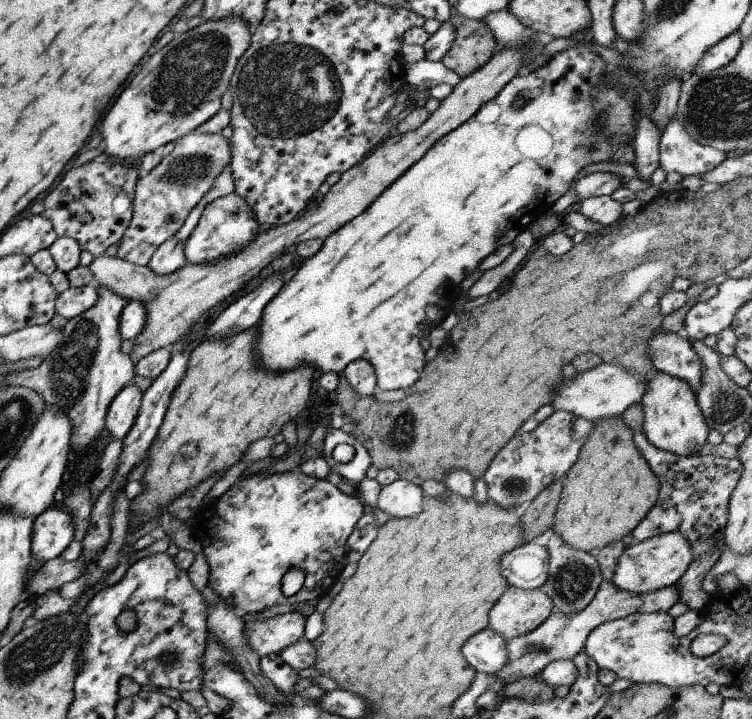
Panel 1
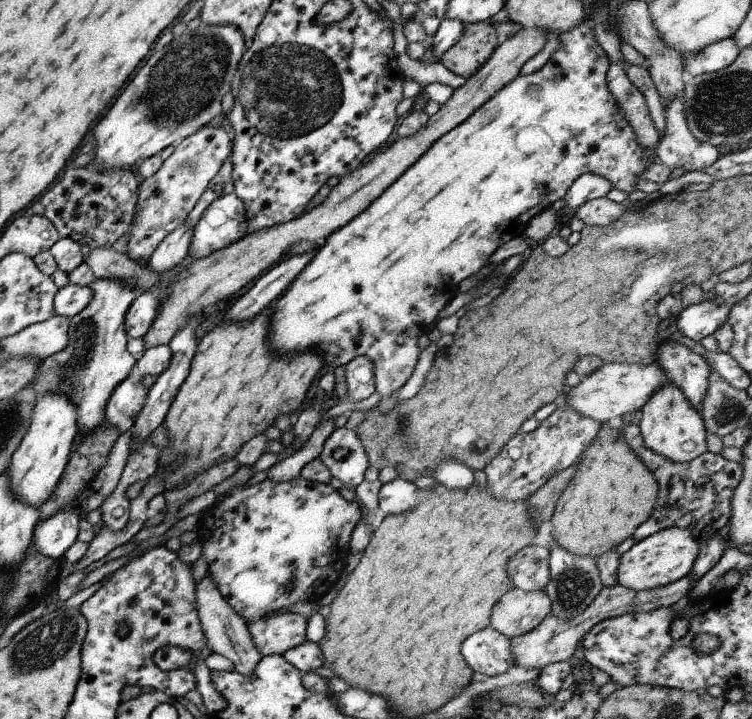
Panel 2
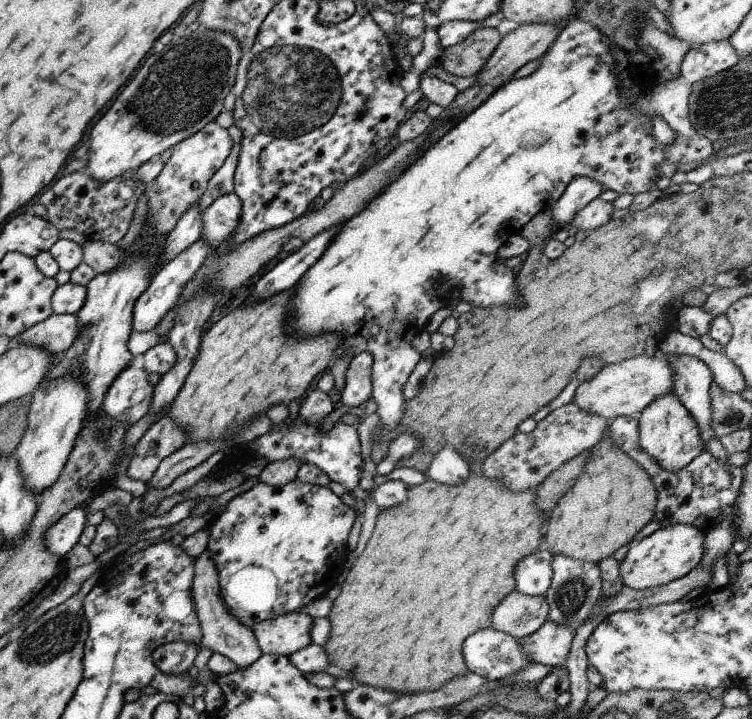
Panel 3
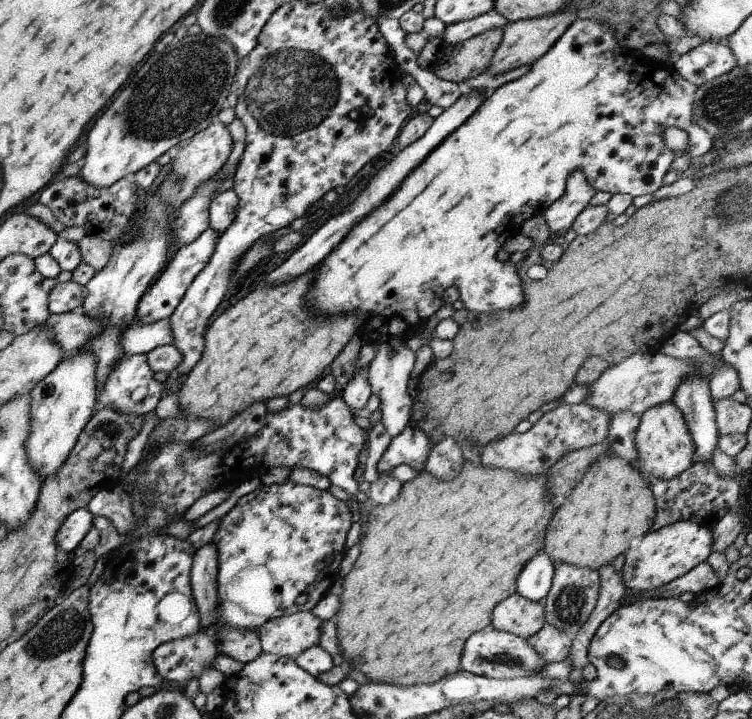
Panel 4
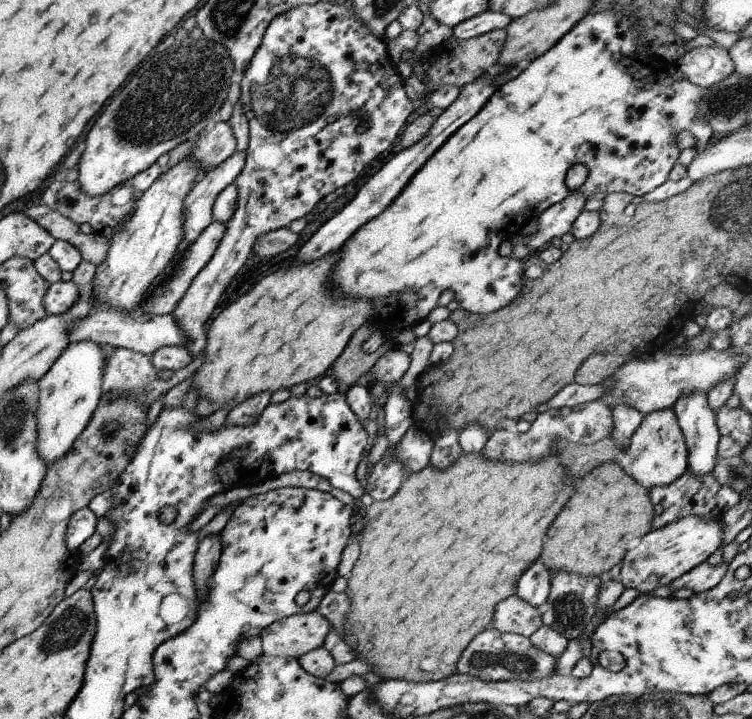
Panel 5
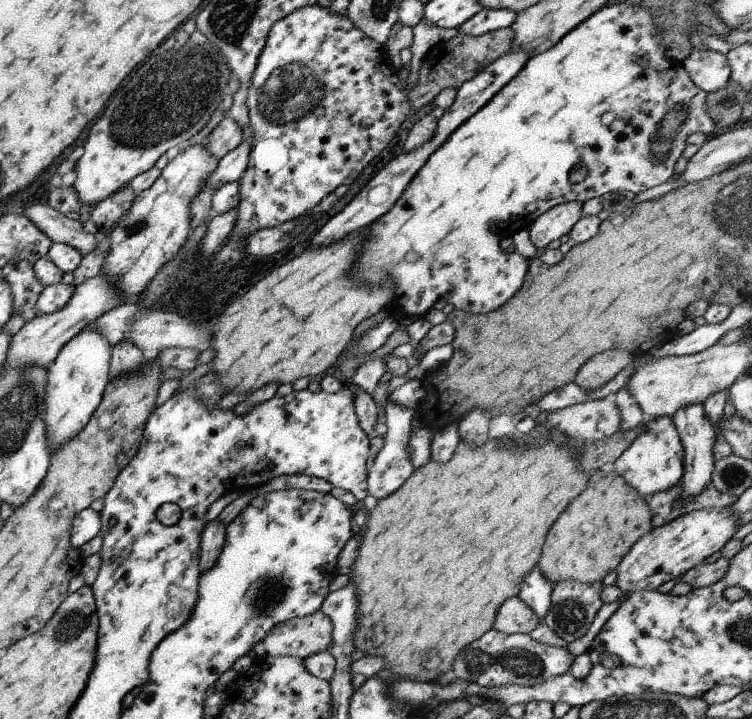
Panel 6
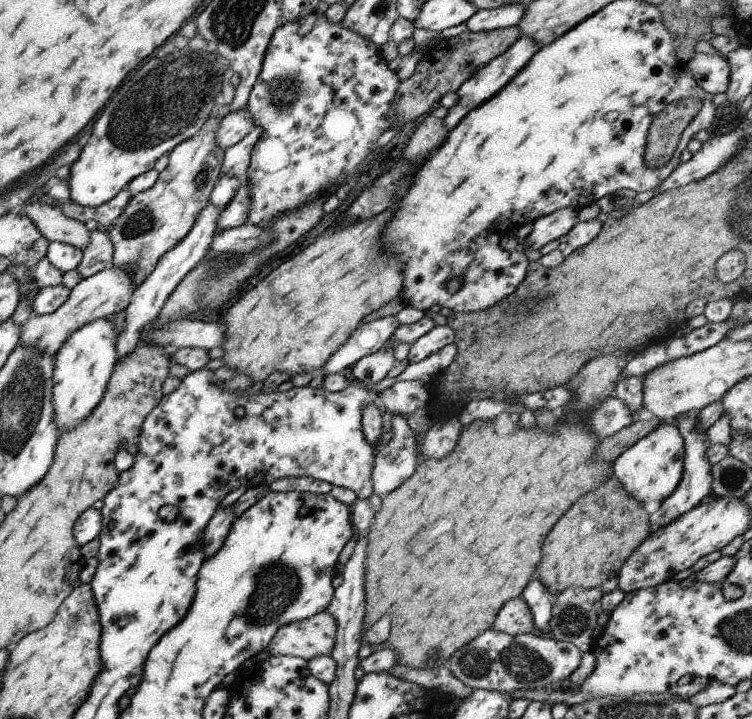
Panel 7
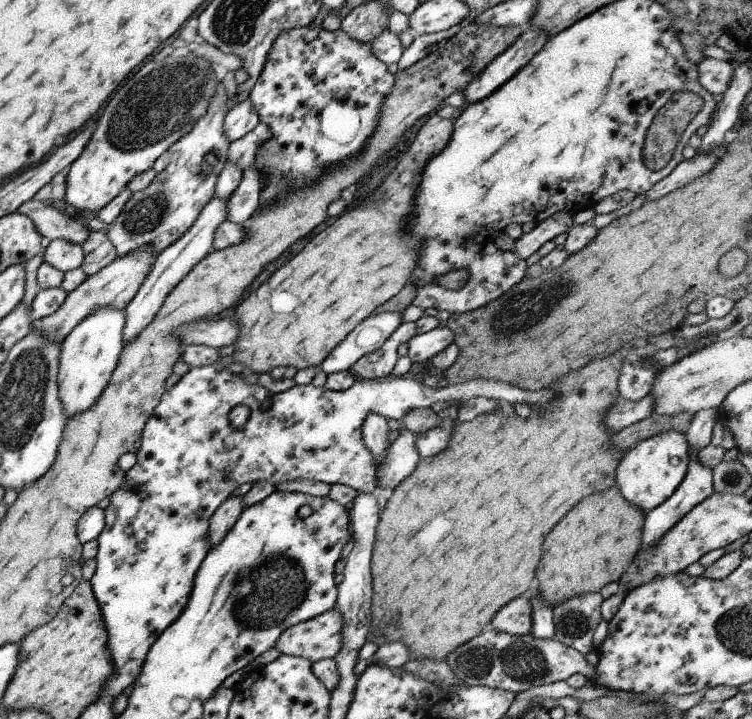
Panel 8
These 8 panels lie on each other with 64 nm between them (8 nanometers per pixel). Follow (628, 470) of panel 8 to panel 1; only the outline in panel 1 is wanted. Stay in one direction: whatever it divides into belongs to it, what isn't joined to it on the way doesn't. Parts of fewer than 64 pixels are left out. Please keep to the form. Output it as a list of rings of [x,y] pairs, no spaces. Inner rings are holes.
[[[652,370],[649,384],[645,386],[645,394],[641,398],[638,410],[642,414],[642,434],[655,448],[669,452],[673,456],[693,456],[703,448],[708,436],[708,424],[699,411],[693,391],[687,382],[667,376],[663,372]]]

